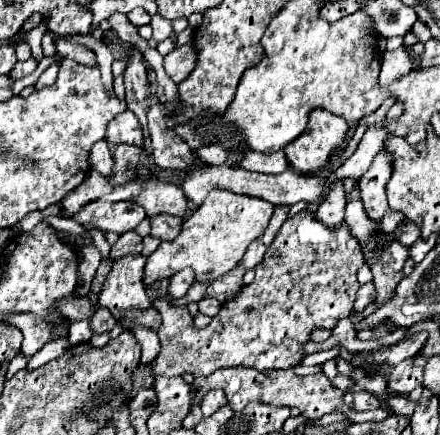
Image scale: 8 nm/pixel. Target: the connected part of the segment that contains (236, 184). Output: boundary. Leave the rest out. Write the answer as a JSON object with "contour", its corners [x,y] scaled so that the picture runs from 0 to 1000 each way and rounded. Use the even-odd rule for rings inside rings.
{"contour":[[[452,368],[452,377],[439,386],[439,395],[420,400],[416,414],[416,441],[420,451],[443,469],[457,474],[457,460],[466,460],[466,451],[480,437],[525,437],[534,446],[557,446],[557,451],[584,451],[598,460],[611,460],[616,469],[675,469],[675,464],[725,464],[730,460],[730,437],[739,432],[739,409],[707,409],[707,405],[680,405],[666,391],[652,391],[643,400],[630,405],[611,405],[611,400],[593,400],[593,395],[566,395],[557,386],[520,386],[520,382],[475,382],[461,377]]]}

